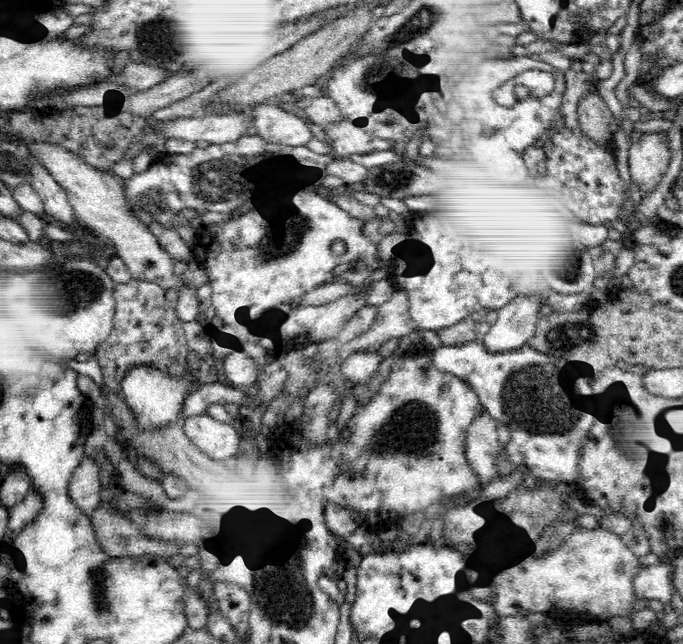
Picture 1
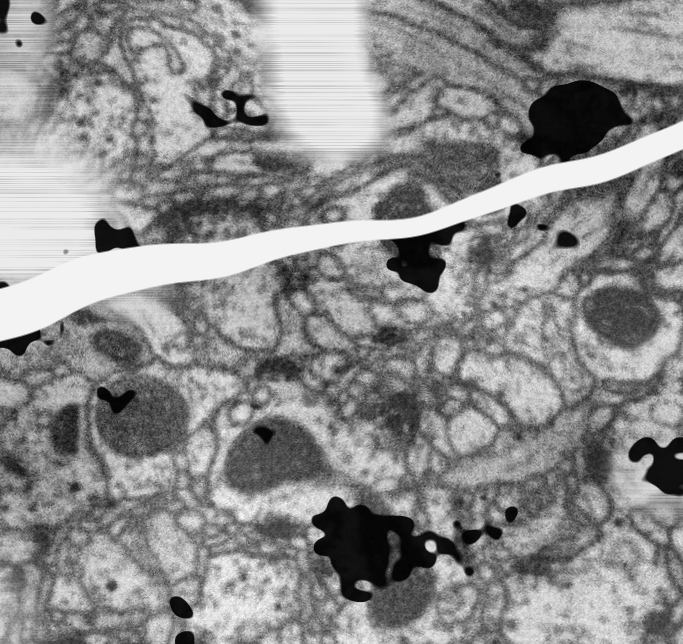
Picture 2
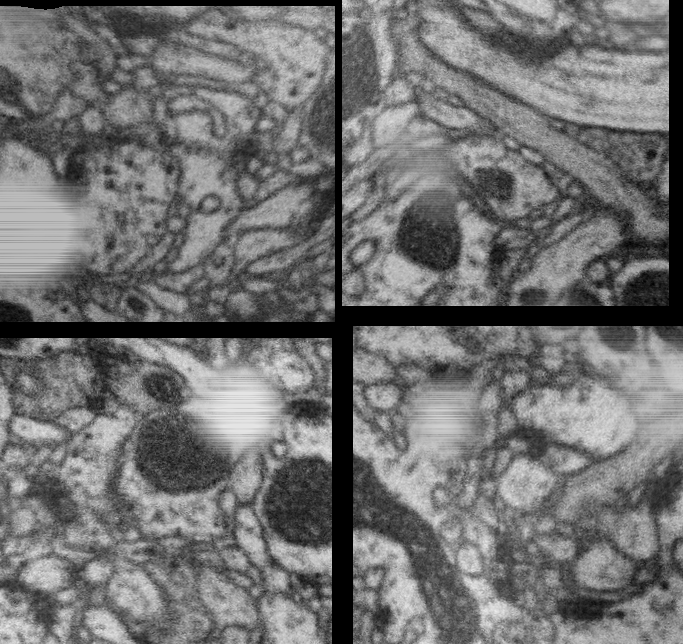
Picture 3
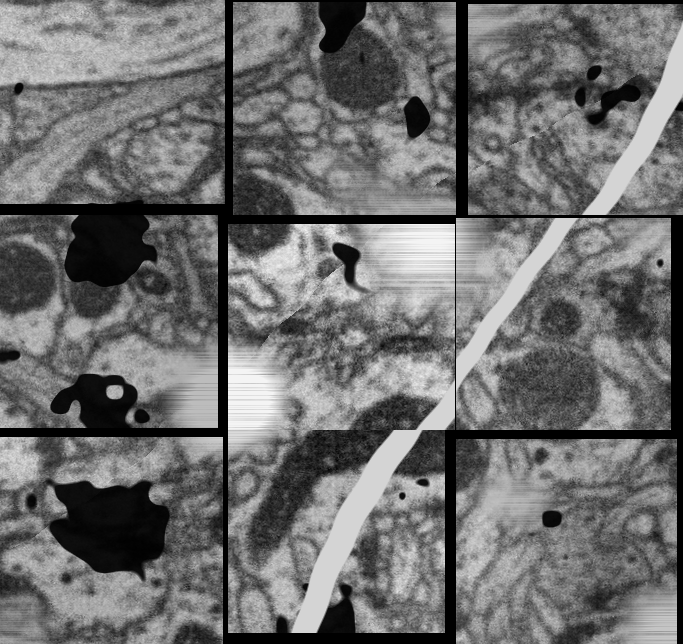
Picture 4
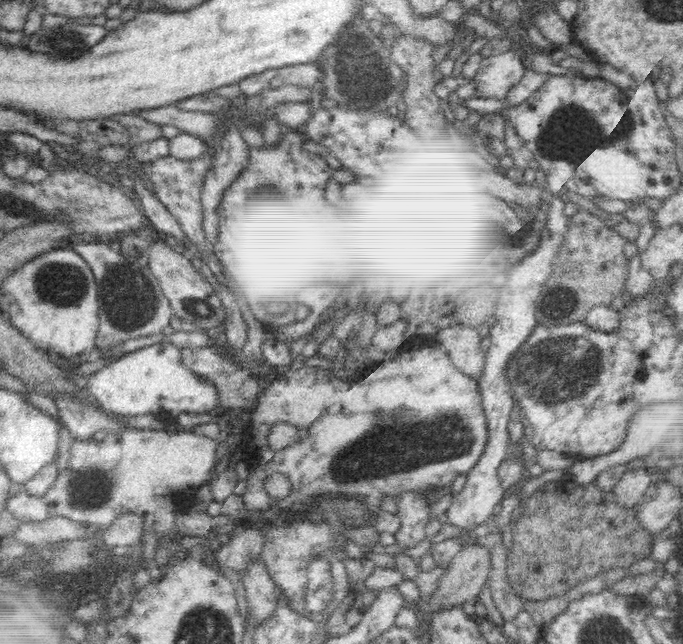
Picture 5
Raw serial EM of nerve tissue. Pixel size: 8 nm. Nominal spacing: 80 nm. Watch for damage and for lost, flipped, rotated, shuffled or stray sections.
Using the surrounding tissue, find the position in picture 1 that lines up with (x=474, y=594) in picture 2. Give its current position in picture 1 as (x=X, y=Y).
(x=211, y=584)

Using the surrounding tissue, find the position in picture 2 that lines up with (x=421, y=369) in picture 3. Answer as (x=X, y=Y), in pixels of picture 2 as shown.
(x=367, y=327)

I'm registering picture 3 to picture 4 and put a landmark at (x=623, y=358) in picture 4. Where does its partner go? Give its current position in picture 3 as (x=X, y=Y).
(x=112, y=420)

